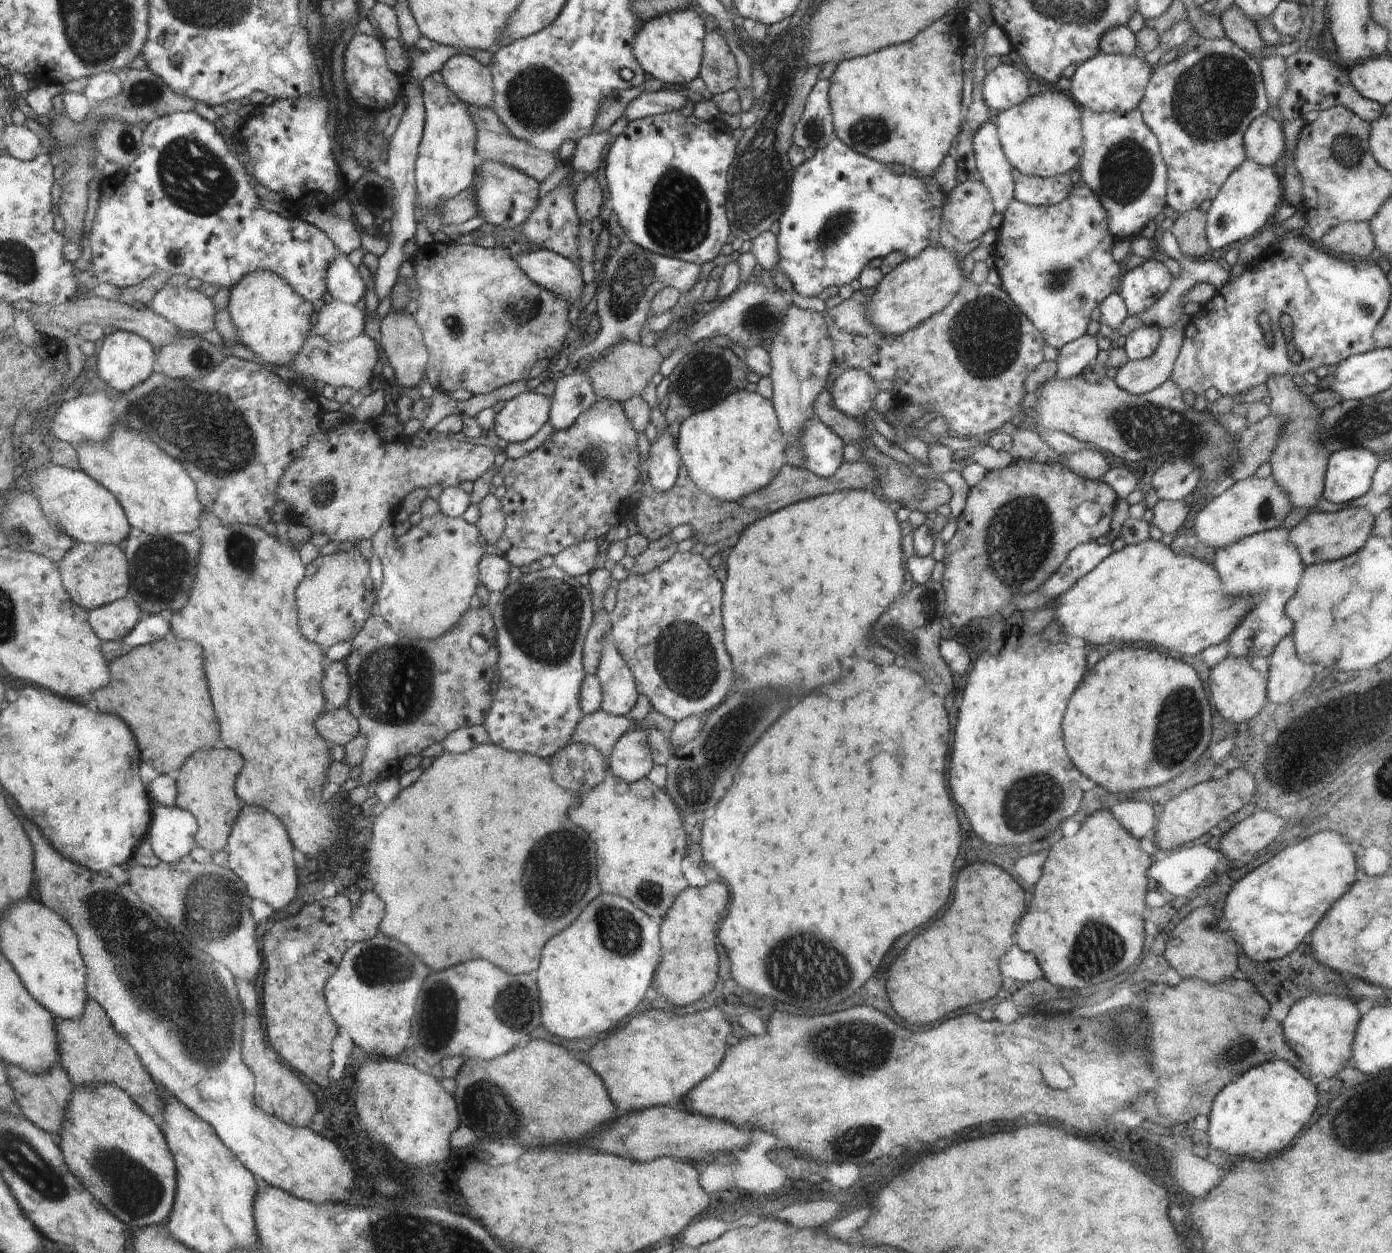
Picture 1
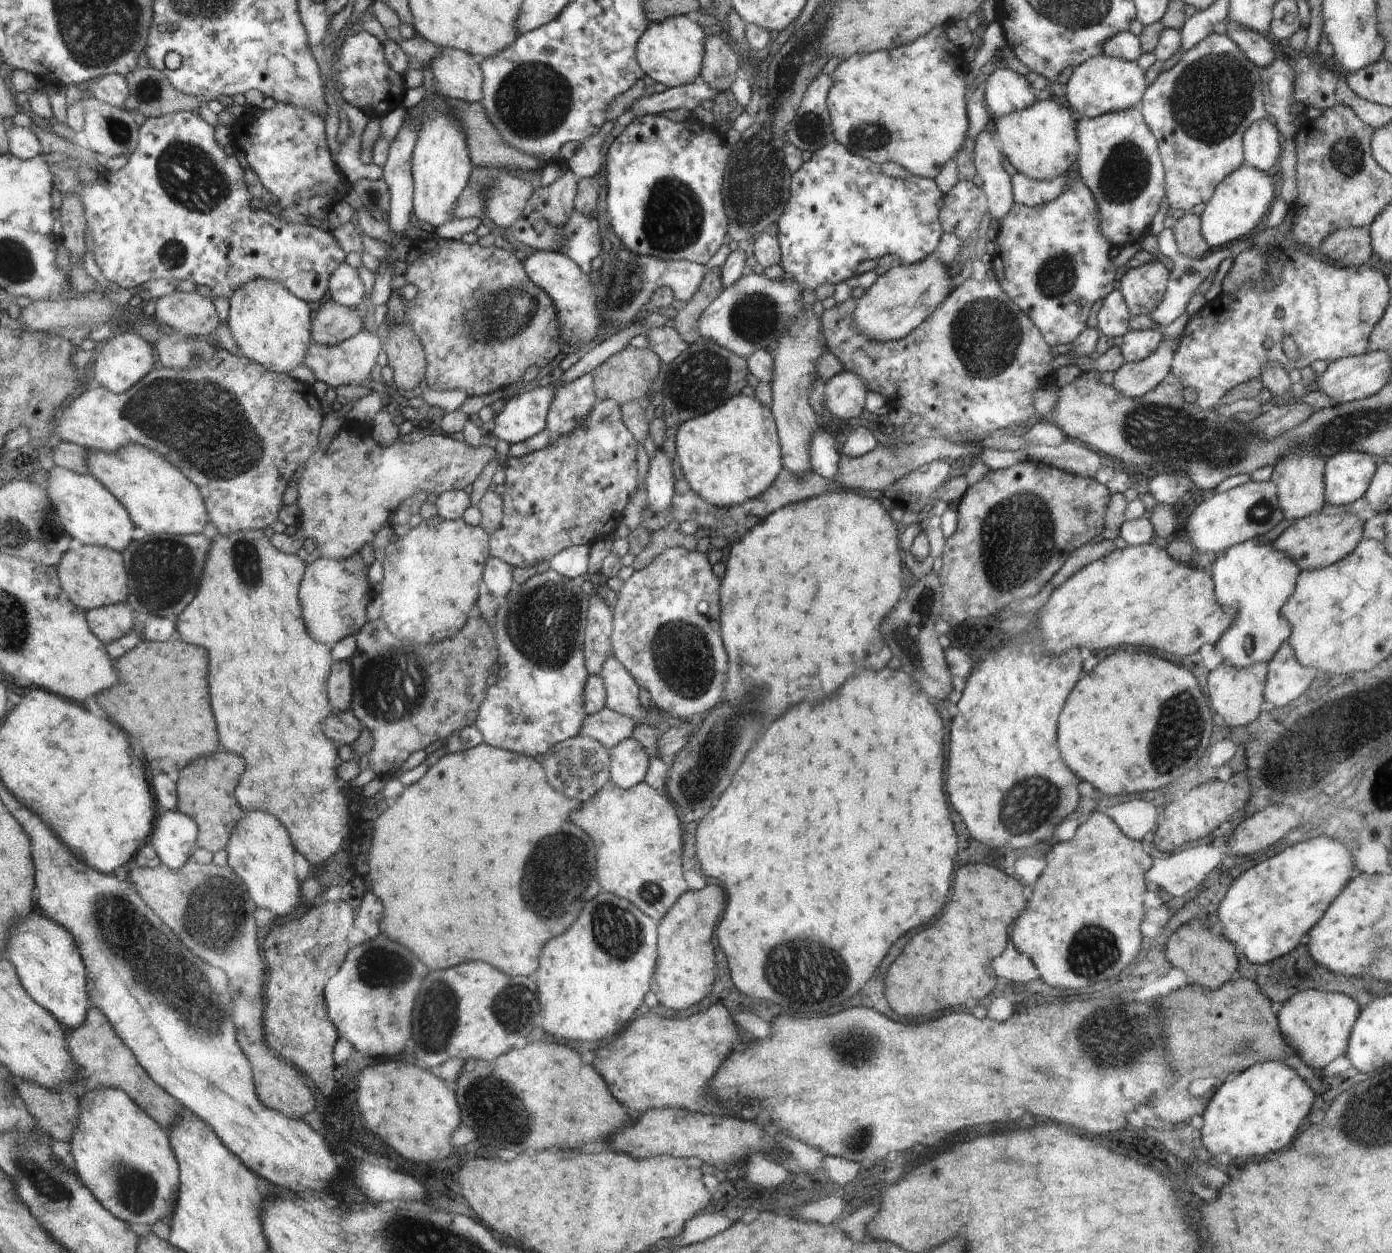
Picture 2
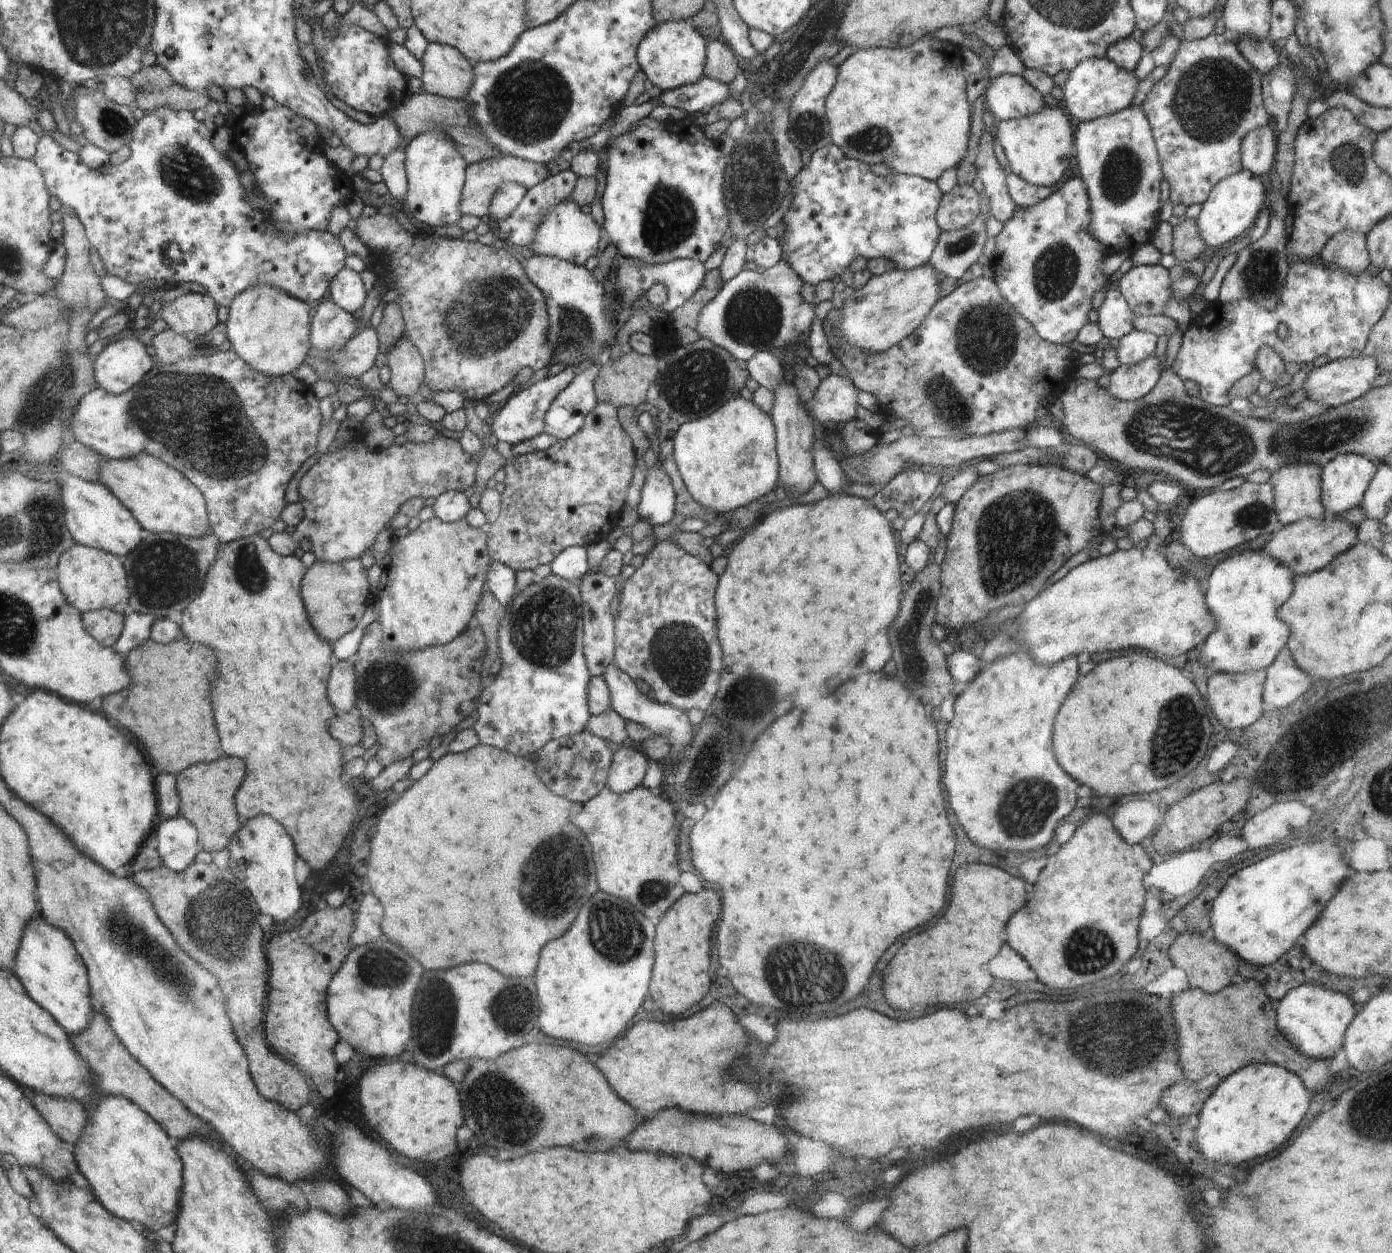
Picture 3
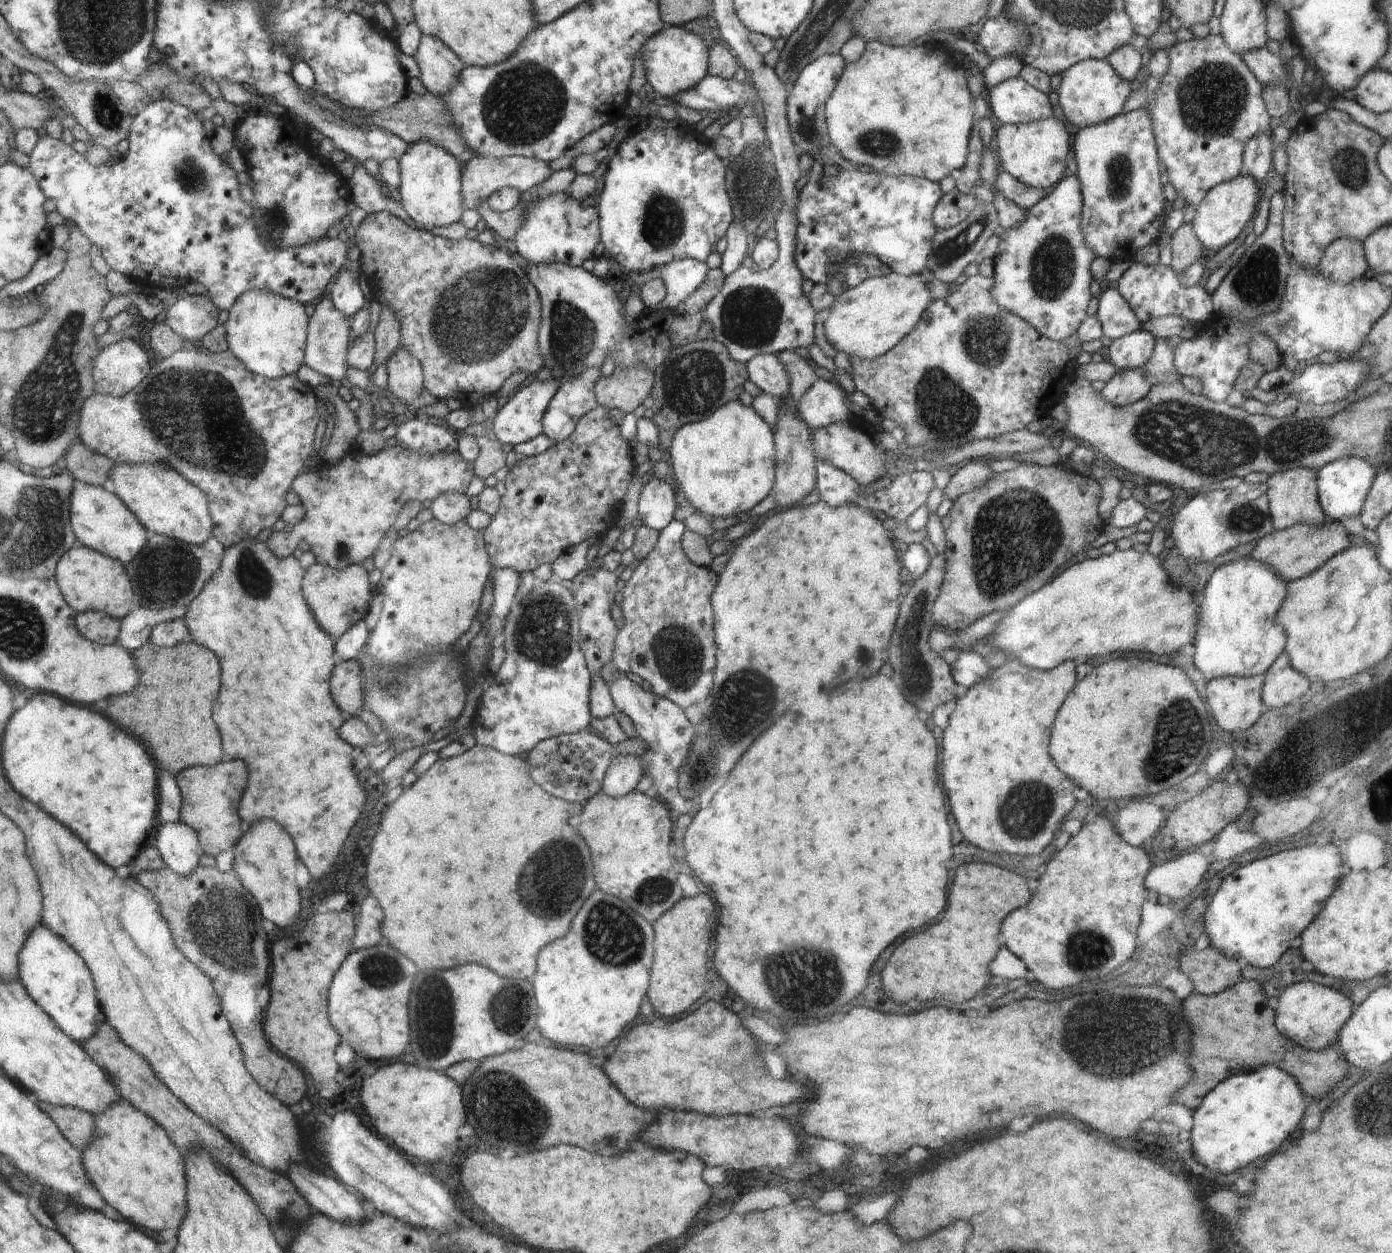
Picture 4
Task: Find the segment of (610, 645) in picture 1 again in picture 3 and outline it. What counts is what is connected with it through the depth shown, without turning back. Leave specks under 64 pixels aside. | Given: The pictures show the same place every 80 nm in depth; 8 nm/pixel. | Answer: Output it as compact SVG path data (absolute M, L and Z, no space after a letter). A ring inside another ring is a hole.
M614 662L605 668L605 674L602 677L609 687L612 710L615 710L626 721L636 721L638 724L645 726L645 729L650 729L653 732L653 736L662 735L671 742L671 752L667 760L660 761L667 768L670 776L673 766L677 763L679 752L688 745L688 740L690 740L692 726L690 726L686 714L673 706L663 705L662 703L656 704L654 700L650 700L644 694L640 694L638 686L636 686L636 682L632 680L632 677L621 668L618 668Z

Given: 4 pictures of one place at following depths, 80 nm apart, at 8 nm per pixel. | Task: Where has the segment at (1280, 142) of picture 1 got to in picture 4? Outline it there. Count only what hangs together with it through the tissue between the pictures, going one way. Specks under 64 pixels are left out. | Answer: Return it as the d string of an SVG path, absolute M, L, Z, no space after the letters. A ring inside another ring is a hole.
M1260 133L1245 143L1243 150L1243 175L1251 176L1263 184L1273 169L1273 140L1269 133Z

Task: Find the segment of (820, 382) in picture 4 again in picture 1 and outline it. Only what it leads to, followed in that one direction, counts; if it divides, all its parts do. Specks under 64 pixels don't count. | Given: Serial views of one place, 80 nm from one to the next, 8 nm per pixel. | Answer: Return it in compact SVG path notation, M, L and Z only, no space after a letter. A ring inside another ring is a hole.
M846 369L832 388L833 405L845 415L860 420L874 408L874 398L881 390L877 382L862 369Z

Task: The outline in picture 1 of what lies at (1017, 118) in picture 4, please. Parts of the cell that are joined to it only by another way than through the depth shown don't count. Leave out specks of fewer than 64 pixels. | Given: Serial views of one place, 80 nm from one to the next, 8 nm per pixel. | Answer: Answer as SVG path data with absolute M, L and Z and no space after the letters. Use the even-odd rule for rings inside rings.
M1000 63L985 76L982 87L984 100L991 109L999 112L1020 104L1030 96L1028 81L1020 69Z

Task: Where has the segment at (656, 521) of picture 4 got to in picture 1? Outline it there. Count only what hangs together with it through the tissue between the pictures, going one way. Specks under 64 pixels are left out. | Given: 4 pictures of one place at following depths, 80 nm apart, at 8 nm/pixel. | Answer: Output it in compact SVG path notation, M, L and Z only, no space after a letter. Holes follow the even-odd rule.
M668 426L658 432L657 439L649 448L649 459L647 460L647 475L645 476L652 483L658 492L669 491L677 482L680 466L680 451L678 440L675 439Z

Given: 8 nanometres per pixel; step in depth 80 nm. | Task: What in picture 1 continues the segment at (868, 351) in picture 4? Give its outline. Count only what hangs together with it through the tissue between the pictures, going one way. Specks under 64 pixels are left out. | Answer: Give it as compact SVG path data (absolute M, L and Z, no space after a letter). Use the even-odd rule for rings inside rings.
M942 244L932 245L914 258L907 258L888 274L885 274L870 297L869 317L875 327L885 333L899 335L924 323L932 315L949 306L968 280L964 275L963 260L952 249L945 249Z

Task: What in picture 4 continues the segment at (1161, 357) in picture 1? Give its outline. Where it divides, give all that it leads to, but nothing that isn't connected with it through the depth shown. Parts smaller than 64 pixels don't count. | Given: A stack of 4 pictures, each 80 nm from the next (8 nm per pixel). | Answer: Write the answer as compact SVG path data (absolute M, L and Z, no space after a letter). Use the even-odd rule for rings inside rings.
M1144 368L1116 370L1101 390L1102 396L1113 405L1129 405L1148 394L1153 384L1147 379Z

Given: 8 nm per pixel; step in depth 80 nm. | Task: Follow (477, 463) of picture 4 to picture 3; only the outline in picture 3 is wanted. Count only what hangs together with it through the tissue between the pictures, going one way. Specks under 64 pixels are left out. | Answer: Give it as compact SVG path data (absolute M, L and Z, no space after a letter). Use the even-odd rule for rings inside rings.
M484 437L482 440L483 450L480 452L481 458L479 459L478 471L476 474L476 482L473 484L475 492L468 502L471 509L478 509L482 493L486 490L486 482L496 474L505 465L505 459L494 446L490 445L489 440Z

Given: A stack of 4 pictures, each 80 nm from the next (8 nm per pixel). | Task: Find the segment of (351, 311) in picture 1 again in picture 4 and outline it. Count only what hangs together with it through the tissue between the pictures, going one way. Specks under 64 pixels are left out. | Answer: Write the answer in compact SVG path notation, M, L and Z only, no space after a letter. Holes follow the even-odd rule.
M328 293L315 305L314 314L308 322L308 344L306 344L306 364L332 380L341 380L346 377L348 364L346 362L347 350L352 342L350 323L352 318L344 316L332 302Z

